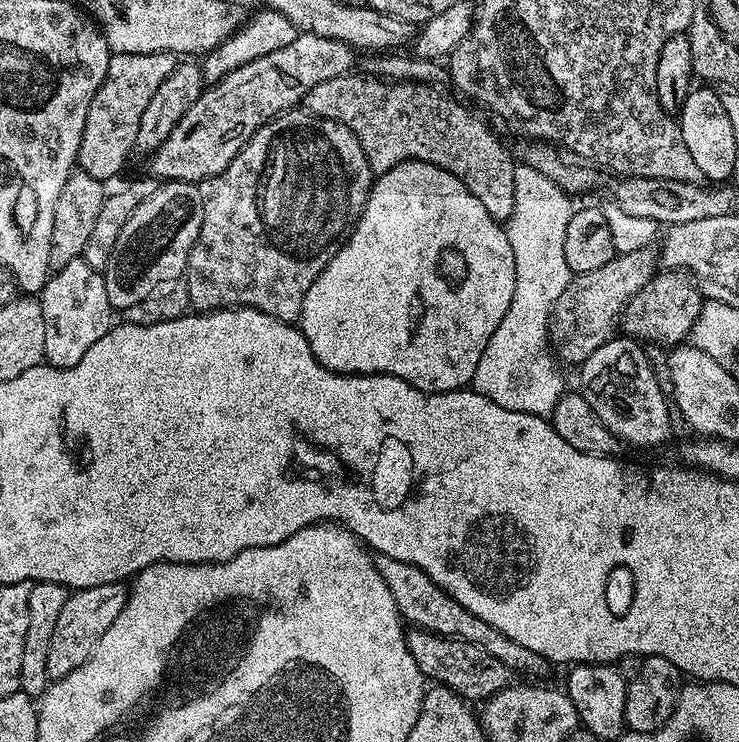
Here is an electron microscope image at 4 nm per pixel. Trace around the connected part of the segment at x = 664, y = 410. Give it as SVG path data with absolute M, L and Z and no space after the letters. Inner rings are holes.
M613 338L606 341L586 362L579 365L580 372L579 391L590 402L594 414L602 418L602 422L618 439L625 445L637 444L640 448L652 448L655 444L660 444L664 439L672 436L670 426L669 397L664 395L664 391L658 386L658 378L654 378L654 370L646 358L643 347L631 338Z

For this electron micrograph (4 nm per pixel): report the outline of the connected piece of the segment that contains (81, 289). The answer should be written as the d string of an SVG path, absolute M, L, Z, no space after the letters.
M83 256L55 269L38 293L38 299L42 318L46 318L44 358L53 368L69 368L82 362L82 354L86 354L86 350L114 326L114 309L110 306L110 298L106 298L104 273L94 270Z

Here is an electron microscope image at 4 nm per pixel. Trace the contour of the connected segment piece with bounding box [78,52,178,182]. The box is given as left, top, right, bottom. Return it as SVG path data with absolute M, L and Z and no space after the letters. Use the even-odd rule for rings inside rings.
M171 52L113 55L106 78L102 86L98 86L98 94L94 94L86 114L78 157L79 171L90 174L90 178L108 182L111 176L123 170L128 155L131 157L136 147L138 122L142 122L146 105L150 103L150 98L154 98L154 90L158 90L158 86L170 78L177 63L177 57Z

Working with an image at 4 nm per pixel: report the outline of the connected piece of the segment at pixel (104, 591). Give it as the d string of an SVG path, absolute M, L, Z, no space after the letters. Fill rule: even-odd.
M118 583L78 588L69 595L66 606L62 606L62 611L58 613L54 635L50 638L50 654L46 657L49 681L66 678L66 674L78 670L78 666L88 660L92 647L100 641L102 634L106 634L106 630L110 630L114 618L122 614L128 594L129 589Z

